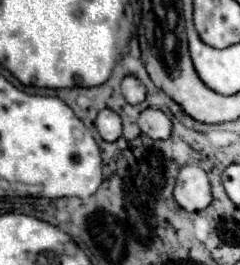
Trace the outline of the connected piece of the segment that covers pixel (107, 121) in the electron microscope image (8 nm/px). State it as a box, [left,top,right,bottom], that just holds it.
[96,109,122,141]

